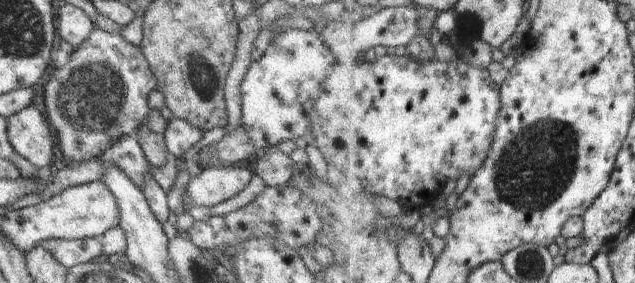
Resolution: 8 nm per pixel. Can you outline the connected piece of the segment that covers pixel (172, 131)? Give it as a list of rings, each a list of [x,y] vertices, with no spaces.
[[[173,117],[167,121],[164,142],[168,155],[172,158],[183,157],[185,151],[200,142],[205,134],[185,120]]]

